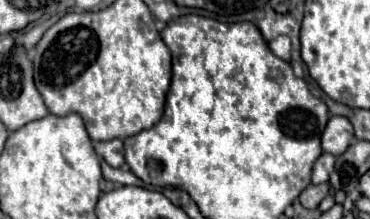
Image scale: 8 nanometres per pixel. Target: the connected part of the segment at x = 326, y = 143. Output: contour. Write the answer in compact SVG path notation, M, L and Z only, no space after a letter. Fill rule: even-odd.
M330 117L326 131L322 133L322 149L332 155L342 155L354 141L352 123L346 117Z

